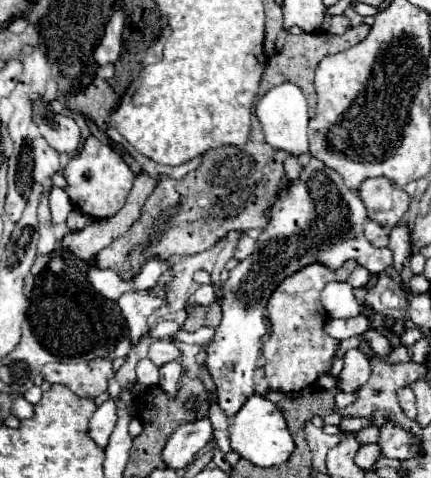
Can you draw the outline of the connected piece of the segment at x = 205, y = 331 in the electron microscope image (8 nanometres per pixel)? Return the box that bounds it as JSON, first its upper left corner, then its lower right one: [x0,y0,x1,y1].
[174,327,214,347]

